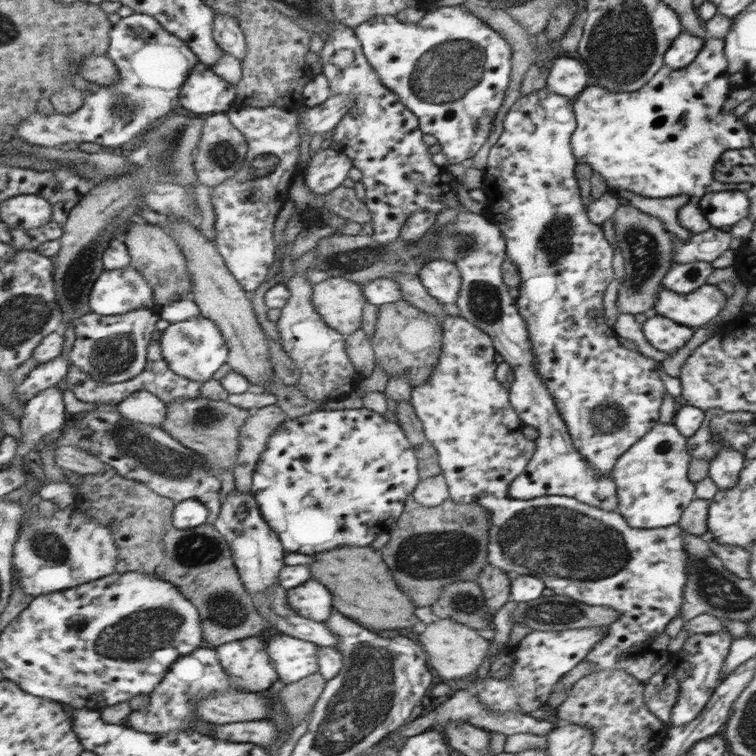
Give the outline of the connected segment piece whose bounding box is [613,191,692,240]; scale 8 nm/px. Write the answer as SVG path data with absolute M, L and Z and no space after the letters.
M620 191L613 192L618 199L620 205L632 205L640 209L646 216L652 216L660 219L664 223L666 230L673 236L678 236L680 240L688 240L692 233L679 225L677 220L677 212L687 197L666 197L662 199L654 199L649 196L634 194L634 192Z

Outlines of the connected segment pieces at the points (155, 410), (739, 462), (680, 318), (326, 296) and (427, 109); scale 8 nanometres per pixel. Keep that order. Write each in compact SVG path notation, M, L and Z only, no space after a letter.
M144 390L126 398L117 405L116 410L135 422L164 427L164 422L168 420L169 404L157 394Z
M720 449L709 466L709 477L718 490L736 485L744 466L745 453L736 449Z
M706 283L690 294L678 294L677 291L662 286L651 313L697 329L708 324L714 316L718 316L724 304L726 296L716 285Z
M330 277L314 289L314 306L321 319L343 336L356 333L362 327L367 303L364 286L344 277Z
M460 5L436 7L432 12L427 12L423 18L416 23L405 23L398 20L395 16L377 16L370 18L369 21L363 22L360 26L354 27L354 35L360 39L361 46L363 47L365 57L369 60L370 67L377 72L382 84L388 87L390 91L401 98L405 106L421 120L421 127L426 134L432 134L440 144L441 152L446 155L449 164L458 164L468 158L474 158L474 154L486 144L488 136L492 134L492 118L496 118L500 106L504 103L504 94L508 88L508 82L511 80L512 69L512 50L496 29L484 21L478 19L466 6Z

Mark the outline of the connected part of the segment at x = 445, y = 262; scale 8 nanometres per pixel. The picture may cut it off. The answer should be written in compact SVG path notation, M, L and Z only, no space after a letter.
M448 259L428 261L417 272L417 276L428 294L442 304L454 304L464 284L460 268Z

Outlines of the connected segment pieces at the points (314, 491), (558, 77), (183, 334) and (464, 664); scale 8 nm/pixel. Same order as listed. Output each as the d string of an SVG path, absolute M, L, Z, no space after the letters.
M362 407L360 409L325 410L319 409L312 414L288 420L282 423L280 430L274 431L270 440L270 448L264 453L264 458L258 462L254 476L253 494L261 503L262 513L273 530L277 532L289 553L314 555L318 553L330 553L344 546L368 547L380 534L389 533L396 520L405 509L405 502L414 486L418 484L418 458L410 446L409 437L404 436L400 426L395 421L382 417L381 414Z
M576 56L558 57L553 60L546 88L574 100L593 83L589 75L588 69L582 62L578 62Z
M197 317L172 324L159 335L165 357L169 359L170 366L178 374L195 381L208 382L214 374L229 362L231 348L222 329L214 320L207 317Z
M450 619L432 620L423 625L418 640L429 652L429 662L436 673L444 680L456 679L461 683L476 677L478 669L490 651L489 637L473 627Z

